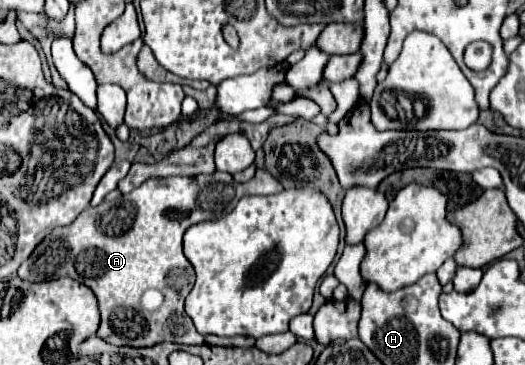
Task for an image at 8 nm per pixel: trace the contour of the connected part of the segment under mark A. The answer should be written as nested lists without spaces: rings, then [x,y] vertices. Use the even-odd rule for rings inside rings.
[[[149,178],[133,192],[83,210],[69,226],[55,228],[19,266],[17,274],[27,282],[67,276],[89,286],[101,314],[97,336],[113,346],[145,348],[161,342],[205,344],[205,340],[217,346],[253,346],[255,340],[249,336],[203,338],[183,310],[185,296],[195,282],[193,266],[183,256],[183,232],[193,224],[211,220],[211,214],[201,208],[199,198],[201,186],[197,178]],[[145,288],[159,288],[163,292],[165,302],[159,310],[141,312],[139,294]]]

